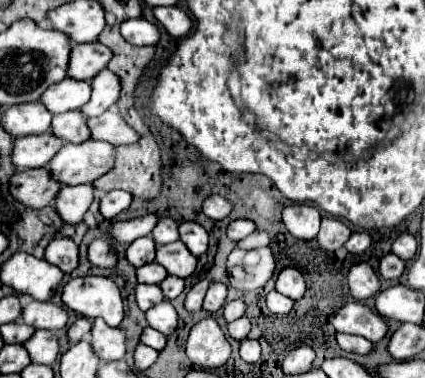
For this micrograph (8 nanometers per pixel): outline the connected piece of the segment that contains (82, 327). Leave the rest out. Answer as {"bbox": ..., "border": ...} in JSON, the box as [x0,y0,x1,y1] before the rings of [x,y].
{"bbox":[67,317,91,343],"border":[[[79,317],[69,329],[67,329],[67,337],[71,343],[77,343],[83,339],[83,335],[91,329],[91,323],[85,319],[85,317]]]}

